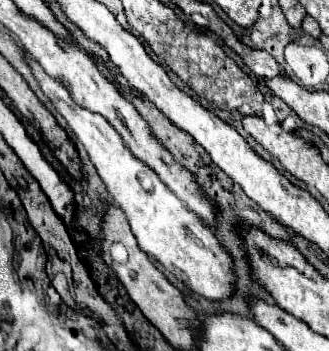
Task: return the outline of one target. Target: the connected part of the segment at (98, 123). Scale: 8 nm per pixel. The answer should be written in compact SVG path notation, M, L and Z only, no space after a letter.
M25 50L23 60L31 68L31 74L39 82L43 94L53 102L59 114L67 120L69 128L75 132L77 140L85 146L89 160L97 168L97 174L107 188L107 194L125 212L139 248L149 258L163 264L193 292L209 300L227 298L233 288L233 264L225 248L219 246L209 226L205 226L195 212L187 210L187 206L183 206L183 202L175 194L171 194L171 190L167 190L163 182L159 182L159 176L149 166L143 166L143 162L139 162L131 154L131 150L123 146L123 138L115 134L115 128L111 128L101 114L83 110L83 106L75 106L75 100L71 98L71 94L67 94L67 86L63 86L63 82L55 82L55 78L51 78Z

